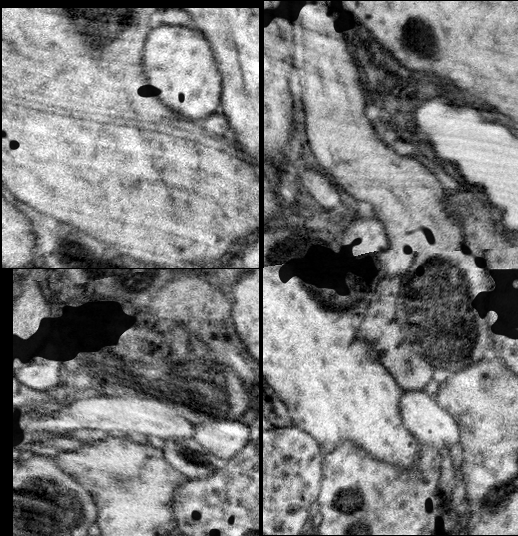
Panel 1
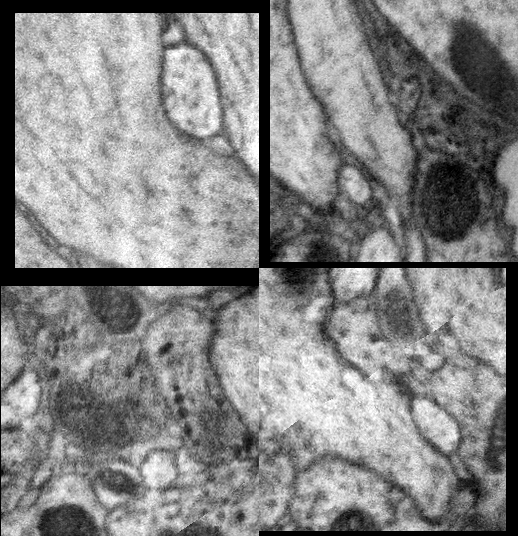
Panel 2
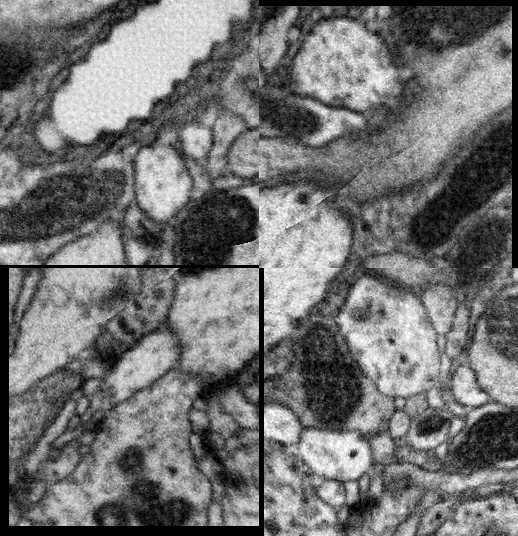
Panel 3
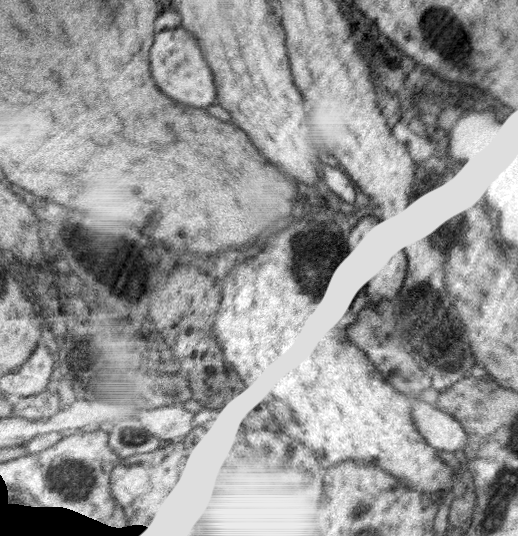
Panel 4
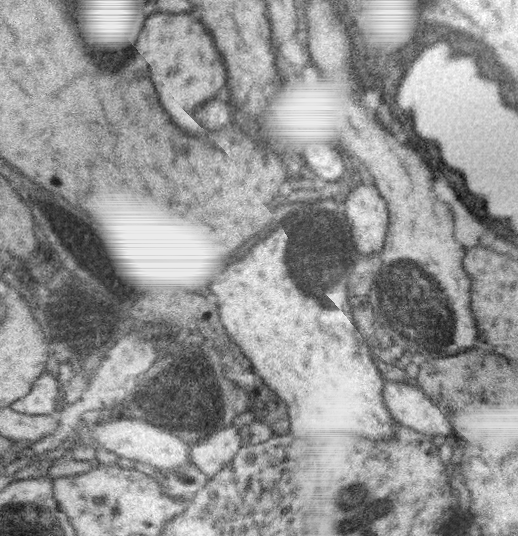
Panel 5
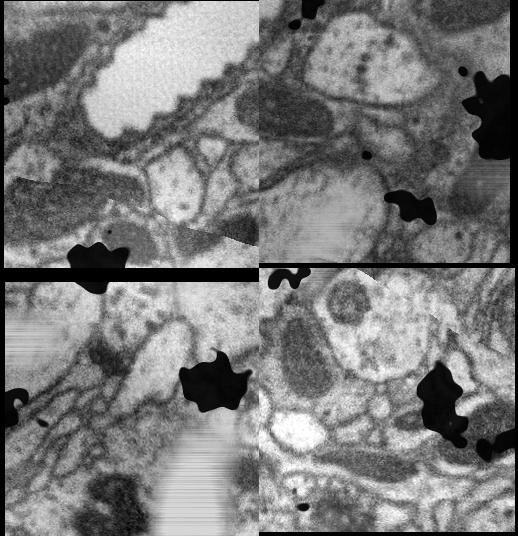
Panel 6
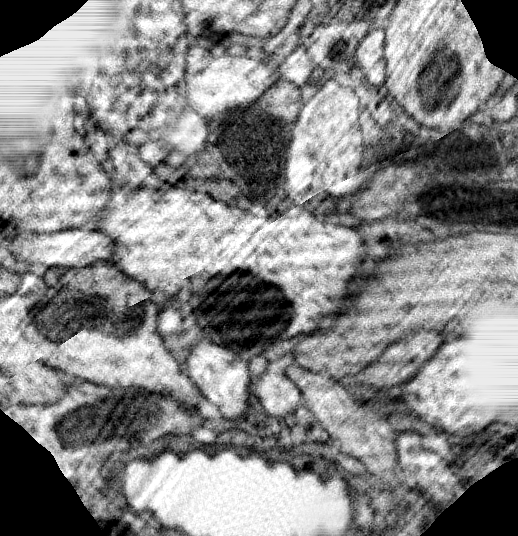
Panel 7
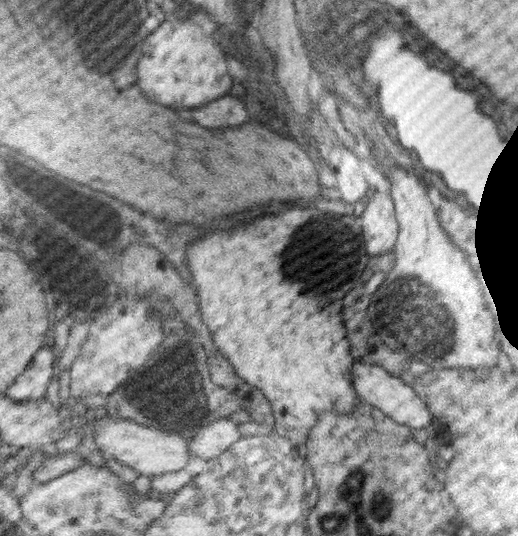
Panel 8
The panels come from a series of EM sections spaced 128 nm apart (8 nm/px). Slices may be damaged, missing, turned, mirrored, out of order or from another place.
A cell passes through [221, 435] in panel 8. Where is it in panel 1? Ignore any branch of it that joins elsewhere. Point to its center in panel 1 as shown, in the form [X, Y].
[222, 440]

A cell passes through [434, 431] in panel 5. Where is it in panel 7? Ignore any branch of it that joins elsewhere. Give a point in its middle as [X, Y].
[76, 247]

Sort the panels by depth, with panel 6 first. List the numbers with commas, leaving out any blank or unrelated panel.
6, 3, 7, 8, 5, 1, 4, 2

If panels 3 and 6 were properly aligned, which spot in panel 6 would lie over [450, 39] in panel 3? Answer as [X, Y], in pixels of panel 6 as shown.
[455, 27]

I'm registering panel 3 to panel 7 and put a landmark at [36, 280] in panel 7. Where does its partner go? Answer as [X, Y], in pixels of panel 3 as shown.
[91, 365]

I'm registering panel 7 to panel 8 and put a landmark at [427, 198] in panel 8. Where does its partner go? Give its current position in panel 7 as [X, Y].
[183, 423]

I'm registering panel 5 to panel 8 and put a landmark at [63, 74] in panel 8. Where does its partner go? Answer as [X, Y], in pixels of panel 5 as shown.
[65, 78]

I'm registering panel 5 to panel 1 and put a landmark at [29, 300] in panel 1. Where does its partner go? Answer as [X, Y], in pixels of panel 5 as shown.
[20, 325]

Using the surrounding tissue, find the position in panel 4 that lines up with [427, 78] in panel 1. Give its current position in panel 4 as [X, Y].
[435, 62]

